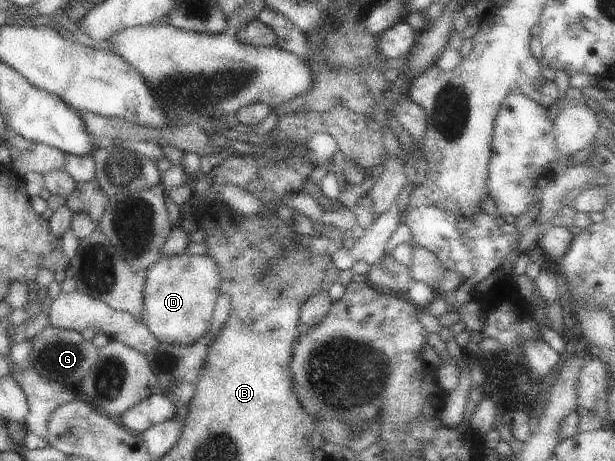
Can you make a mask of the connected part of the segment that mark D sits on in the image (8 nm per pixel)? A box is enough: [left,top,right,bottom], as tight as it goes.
[140,255,220,347]

